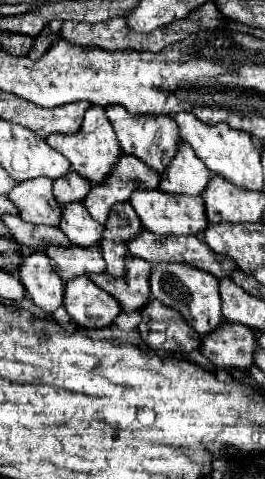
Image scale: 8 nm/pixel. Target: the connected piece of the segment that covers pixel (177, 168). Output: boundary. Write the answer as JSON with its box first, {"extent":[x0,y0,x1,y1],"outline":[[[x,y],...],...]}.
{"extent":[160,142,210,196],"outline":[[[182,142],[180,152],[162,176],[160,190],[174,196],[200,196],[210,180],[210,170],[202,166],[200,158],[194,154],[194,150],[190,150],[190,144]]]}

